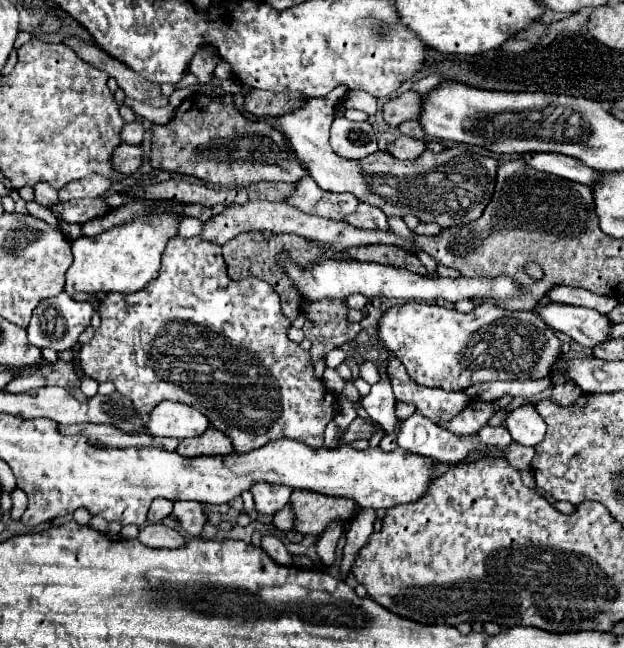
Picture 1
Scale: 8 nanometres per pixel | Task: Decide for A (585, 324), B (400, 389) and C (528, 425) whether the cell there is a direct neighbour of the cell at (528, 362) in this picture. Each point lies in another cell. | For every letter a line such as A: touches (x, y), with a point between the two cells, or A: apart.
A: touches (543, 321)
B: touches (423, 384)
C: apart

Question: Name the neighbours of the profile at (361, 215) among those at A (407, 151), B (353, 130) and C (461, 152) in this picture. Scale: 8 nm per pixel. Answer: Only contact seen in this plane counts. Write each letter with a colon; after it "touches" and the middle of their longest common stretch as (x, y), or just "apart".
A: apart
B: apart
C: touches (376, 206)

